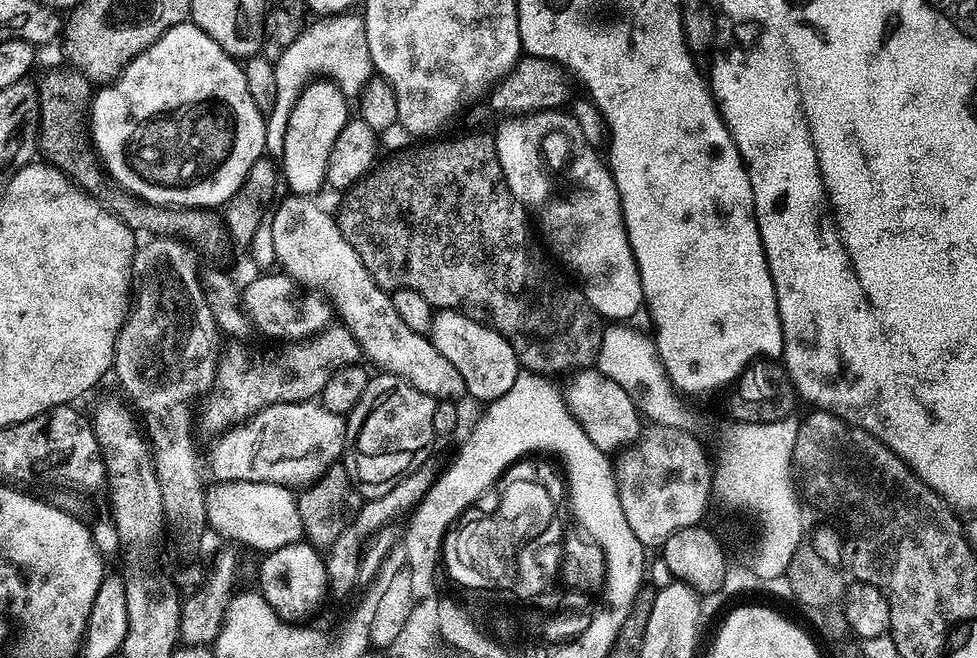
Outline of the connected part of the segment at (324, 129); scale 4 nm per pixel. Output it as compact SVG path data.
M316 78L304 85L294 110L290 110L290 122L286 122L286 143L278 157L282 169L283 183L288 183L287 191L297 196L311 197L328 178L330 150L334 150L334 138L342 134L350 119L349 97L342 94L339 84L331 78Z

